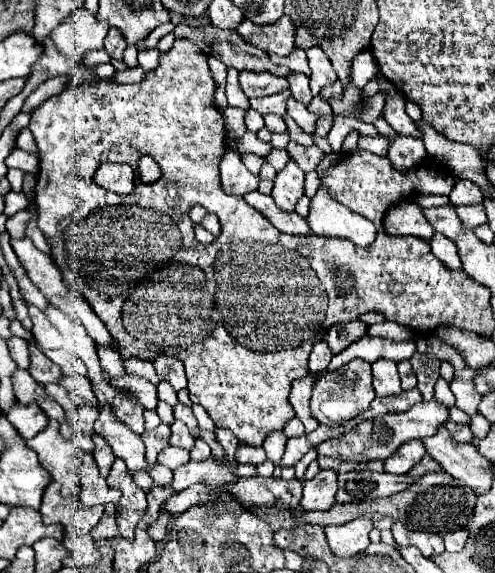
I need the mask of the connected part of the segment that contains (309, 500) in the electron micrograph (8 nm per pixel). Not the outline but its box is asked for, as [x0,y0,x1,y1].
[300,470,336,510]

